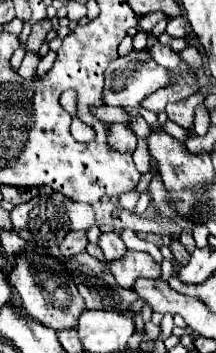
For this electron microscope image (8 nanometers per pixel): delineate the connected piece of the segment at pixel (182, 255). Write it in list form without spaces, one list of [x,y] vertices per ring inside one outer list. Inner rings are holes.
[[[172,240],[170,242],[170,250],[172,250],[172,254],[174,254],[174,258],[180,262],[180,264],[186,264],[188,260],[190,260],[190,254],[188,254],[188,250],[178,242],[178,240]]]

